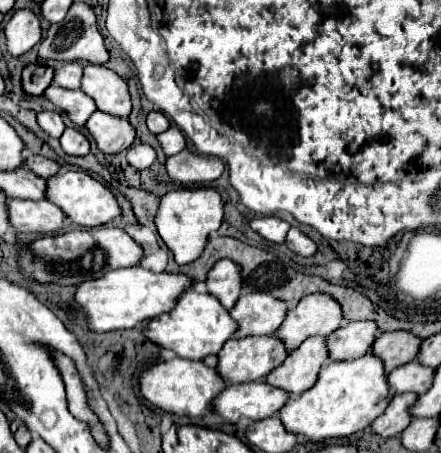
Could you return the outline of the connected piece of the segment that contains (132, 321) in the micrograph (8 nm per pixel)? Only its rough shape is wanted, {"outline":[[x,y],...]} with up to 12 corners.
{"outline":[[144,266],[86,280],[76,302],[90,330],[140,326],[192,288]]}

